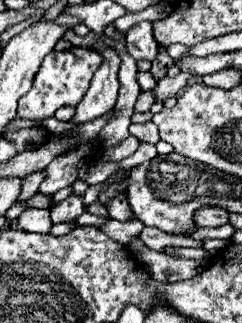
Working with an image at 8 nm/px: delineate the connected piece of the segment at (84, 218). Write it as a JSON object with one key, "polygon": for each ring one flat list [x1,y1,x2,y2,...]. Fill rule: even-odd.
{"polygon":[[85,212,80,217,78,217,75,220,75,222,77,226,85,226,85,225,100,226,100,224,104,224,104,222,107,222,108,220,110,220,110,217,102,218,100,216,90,214,89,212]]}

